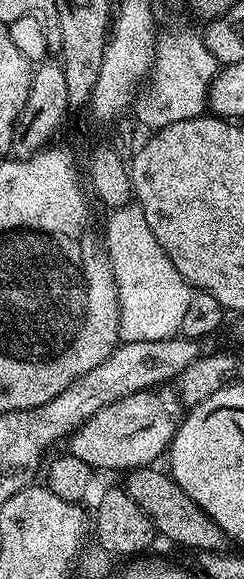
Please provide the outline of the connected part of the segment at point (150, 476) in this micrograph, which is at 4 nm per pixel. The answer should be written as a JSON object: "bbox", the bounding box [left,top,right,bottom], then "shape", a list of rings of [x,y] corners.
{"bbox":[125,468,221,552],"shape":[[[140,468],[126,475],[125,489],[133,504],[137,504],[137,508],[141,508],[141,512],[145,512],[149,520],[153,520],[156,531],[162,537],[164,534],[169,541],[176,542],[187,550],[195,550],[194,552],[218,551],[221,535],[211,518],[200,506],[193,504],[193,500],[189,500],[185,492],[181,492],[181,488],[173,481],[170,473],[163,471],[162,474],[155,469],[159,468]]]}

